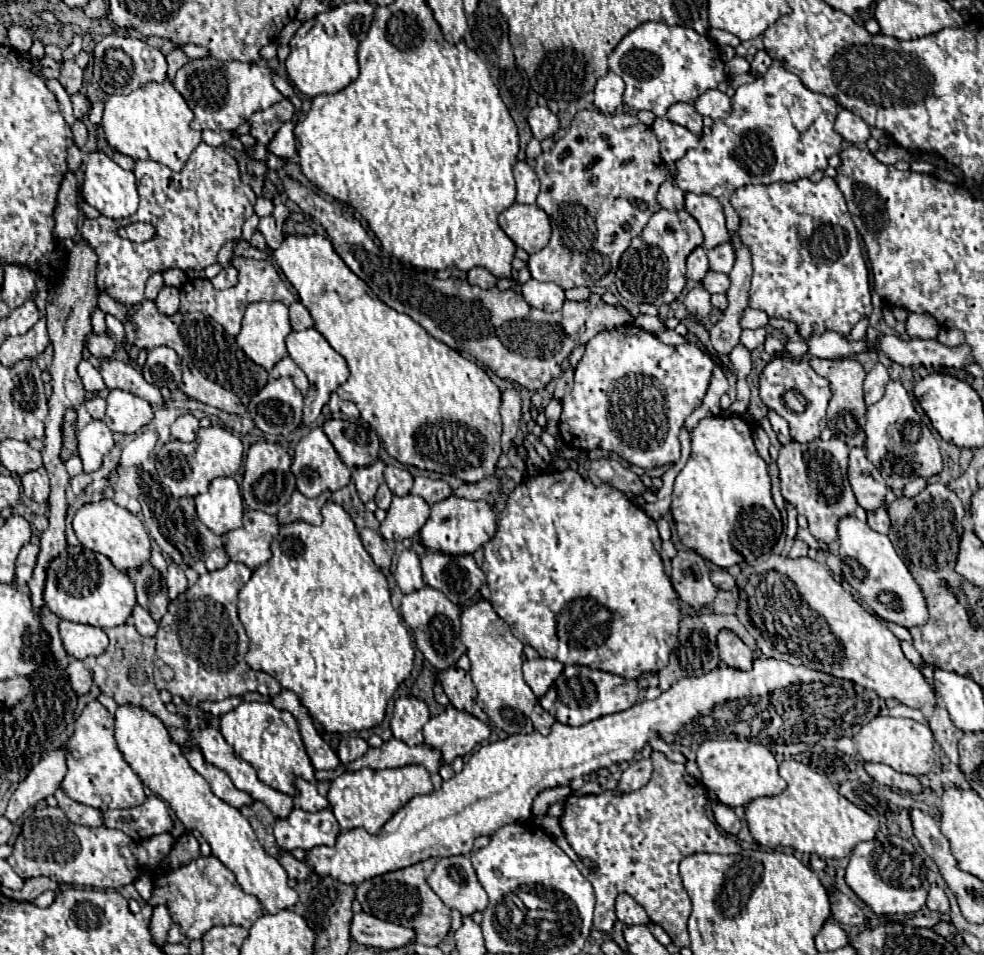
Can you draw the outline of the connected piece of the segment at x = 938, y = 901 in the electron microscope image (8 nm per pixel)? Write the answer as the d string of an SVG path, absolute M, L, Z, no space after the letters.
M931 884L929 896L927 896L927 908L933 912L941 912L941 914L949 912L949 900L947 900L943 888L939 888L937 884Z

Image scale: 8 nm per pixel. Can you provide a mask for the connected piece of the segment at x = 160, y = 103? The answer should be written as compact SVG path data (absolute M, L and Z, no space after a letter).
M171 80L165 82L149 82L137 90L133 90L131 94L125 96L107 96L105 100L105 110L103 110L103 130L105 130L105 138L109 142L109 146L119 152L125 154L133 160L155 160L159 164L165 164L171 170L181 170L185 166L185 162L189 160L191 152L197 148L197 144L201 142L201 132L191 130L189 122L193 120L193 112L187 106L185 98L177 92L177 88L173 86Z

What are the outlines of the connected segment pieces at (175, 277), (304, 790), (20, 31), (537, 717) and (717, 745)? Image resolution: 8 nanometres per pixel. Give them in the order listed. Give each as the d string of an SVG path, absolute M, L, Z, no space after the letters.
M179 268L165 270L163 278L165 278L165 284L167 284L167 286L177 286L177 288L181 288L181 286L185 284L185 280L187 280L187 276L183 274L183 270L179 270Z
M297 778L295 786L299 790L299 794L295 796L295 806L297 808L301 808L305 812L319 812L319 810L329 808L327 798L317 792L317 786L315 784L311 784L311 782L303 780L303 778Z
M13 24L13 26L9 28L7 36L9 36L11 46L13 46L15 50L19 50L19 52L27 52L27 50L31 48L31 44L33 44L33 36L31 36L29 28L25 28L25 26Z
M539 704L533 708L533 714L531 714L531 720L533 720L533 726L537 732L541 734L549 734L551 726L557 722L547 710L543 710Z
M705 740L697 748L697 766L701 770L701 782L713 790L721 804L731 808L745 806L759 796L775 796L785 790L785 780L777 774L775 756L763 746L749 740Z

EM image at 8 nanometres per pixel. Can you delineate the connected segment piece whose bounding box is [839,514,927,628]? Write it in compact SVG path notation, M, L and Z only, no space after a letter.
M855 514L839 520L839 558L845 580L863 596L877 616L905 628L925 624L925 598L905 562L897 556L887 536L869 528L869 524L861 522Z

